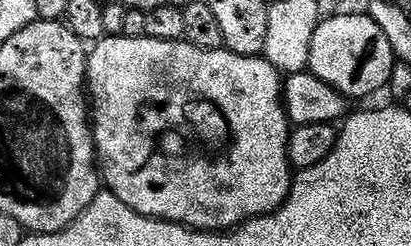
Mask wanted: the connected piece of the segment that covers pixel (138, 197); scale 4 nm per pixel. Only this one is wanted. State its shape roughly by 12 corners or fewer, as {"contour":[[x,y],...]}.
{"contour":[[101,37],[105,187],[173,222],[287,200],[281,73],[181,37]]}

